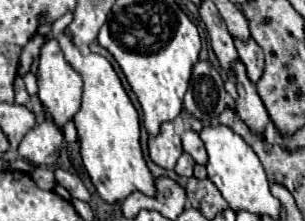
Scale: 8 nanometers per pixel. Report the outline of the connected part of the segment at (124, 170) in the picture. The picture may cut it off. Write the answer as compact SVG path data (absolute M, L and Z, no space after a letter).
M61 33L57 41L67 63L83 79L83 103L81 103L81 111L75 115L73 121L79 133L83 165L91 181L95 183L97 193L107 203L123 201L133 191L141 191L143 195L155 195L153 177L147 169L139 143L139 115L129 95L125 93L115 69L103 55L97 53L83 55L73 45L71 35Z

